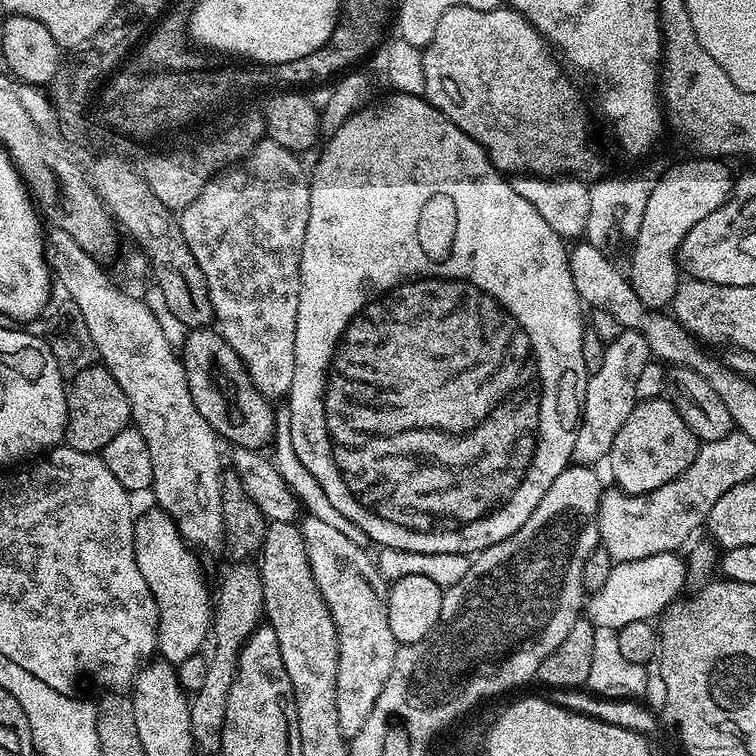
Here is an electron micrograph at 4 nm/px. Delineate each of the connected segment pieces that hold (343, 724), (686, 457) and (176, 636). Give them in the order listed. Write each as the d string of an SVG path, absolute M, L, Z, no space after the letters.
M305 515L299 521L300 537L306 546L306 558L314 574L314 582L330 610L334 630L338 638L338 662L336 663L336 701L338 702L338 726L345 738L351 738L362 730L370 710L390 678L394 666L397 642L388 621L388 597L386 581L376 568L375 559L367 556L348 532L322 522L322 518Z
M663 398L641 400L630 410L630 418L622 422L622 430L618 430L614 446L608 451L606 465L616 479L617 489L626 495L642 495L678 478L694 462L701 445L671 402Z
M152 506L149 512L135 517L134 526L134 558L138 562L138 570L142 570L142 578L146 578L146 586L150 586L150 594L154 594L154 602L160 611L160 621L156 631L156 643L161 657L173 666L186 662L186 658L197 655L200 648L210 636L210 625L213 620L213 597L204 585L204 572L200 569L201 557L182 538L178 526L159 507Z

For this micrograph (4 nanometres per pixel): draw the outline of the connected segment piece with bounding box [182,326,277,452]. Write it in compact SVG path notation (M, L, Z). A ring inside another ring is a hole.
M215 327L193 328L187 333L182 345L182 363L198 414L210 422L221 441L229 440L232 446L256 452L271 445L276 435L277 413L272 412L273 405L253 386L248 369Z

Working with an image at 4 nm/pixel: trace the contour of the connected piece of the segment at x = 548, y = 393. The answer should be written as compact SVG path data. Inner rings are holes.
M392 94L389 100L381 104L365 106L354 113L347 122L326 140L324 153L316 164L316 169L311 169L308 193L310 194L310 212L306 222L306 234L302 242L302 254L300 255L300 289L298 290L298 322L294 330L294 382L290 386L286 403L286 415L290 422L290 436L294 438L294 450L298 458L310 474L318 480L318 486L322 486L326 498L330 498L334 510L346 518L353 529L365 532L370 539L380 548L393 548L394 550L410 550L418 554L479 554L510 538L510 534L517 532L534 514L538 502L542 502L542 494L550 490L550 482L562 474L562 470L573 463L572 451L574 450L574 438L580 425L580 410L584 398L584 387L588 385L590 373L586 370L586 362L582 362L582 338L586 331L586 312L582 307L579 294L574 290L574 278L570 278L570 266L567 255L560 256L560 244L562 237L554 234L550 226L546 226L542 214L526 202L526 198L518 198L514 194L511 183L491 164L486 150L474 142L454 122L450 122L439 110L429 104L423 95L405 96Z

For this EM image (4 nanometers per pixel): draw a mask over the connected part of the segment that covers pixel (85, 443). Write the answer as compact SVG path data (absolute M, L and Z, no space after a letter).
M93 366L75 373L71 377L68 394L68 421L64 427L64 440L67 447L83 452L99 453L123 428L129 427L132 411L126 394L122 394L122 386L114 382L108 369Z

